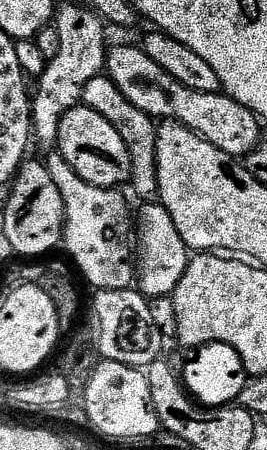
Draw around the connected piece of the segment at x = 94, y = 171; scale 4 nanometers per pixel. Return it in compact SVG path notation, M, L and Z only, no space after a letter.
M72 105L60 119L60 151L76 170L75 176L91 187L115 187L127 184L132 177L132 158L118 129L102 113L83 105Z

